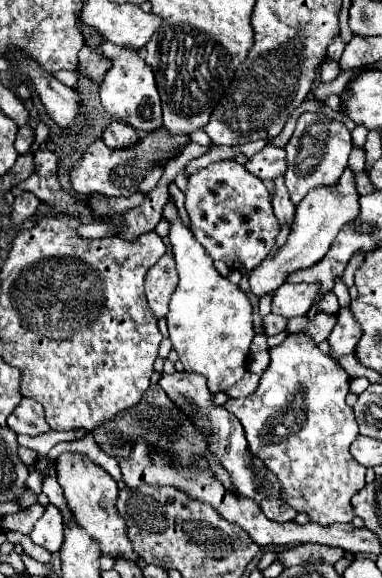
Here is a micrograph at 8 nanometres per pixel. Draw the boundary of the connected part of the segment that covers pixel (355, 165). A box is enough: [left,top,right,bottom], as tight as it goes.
[349,147,365,173]

